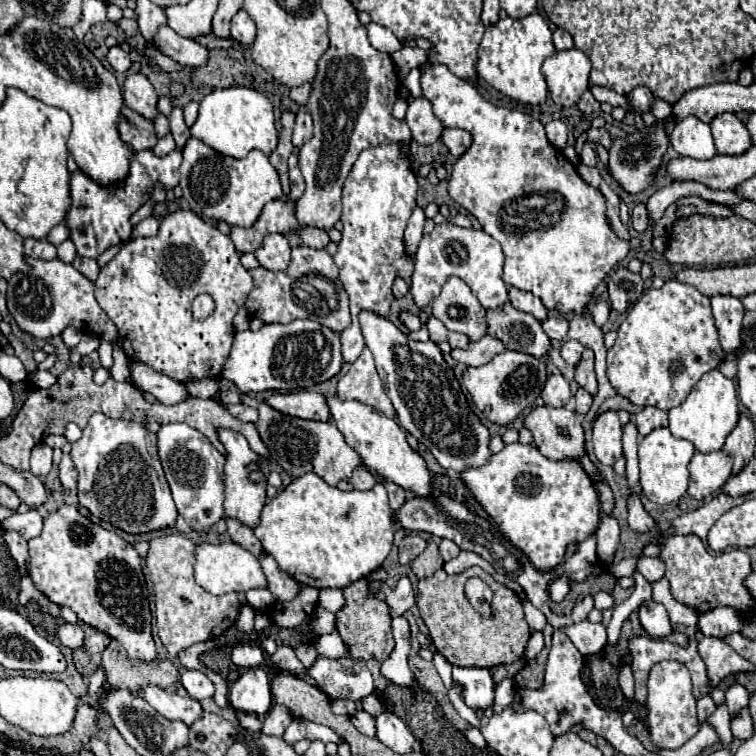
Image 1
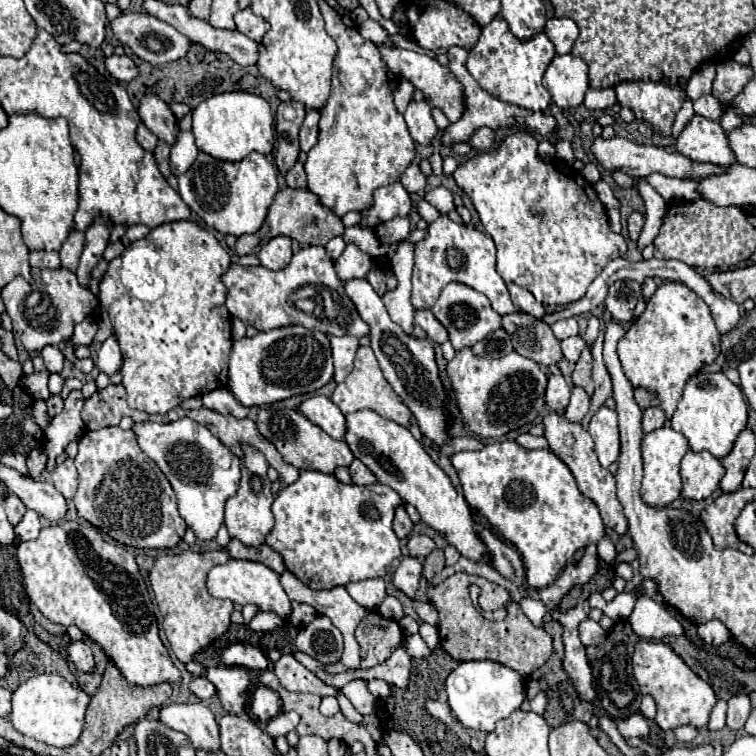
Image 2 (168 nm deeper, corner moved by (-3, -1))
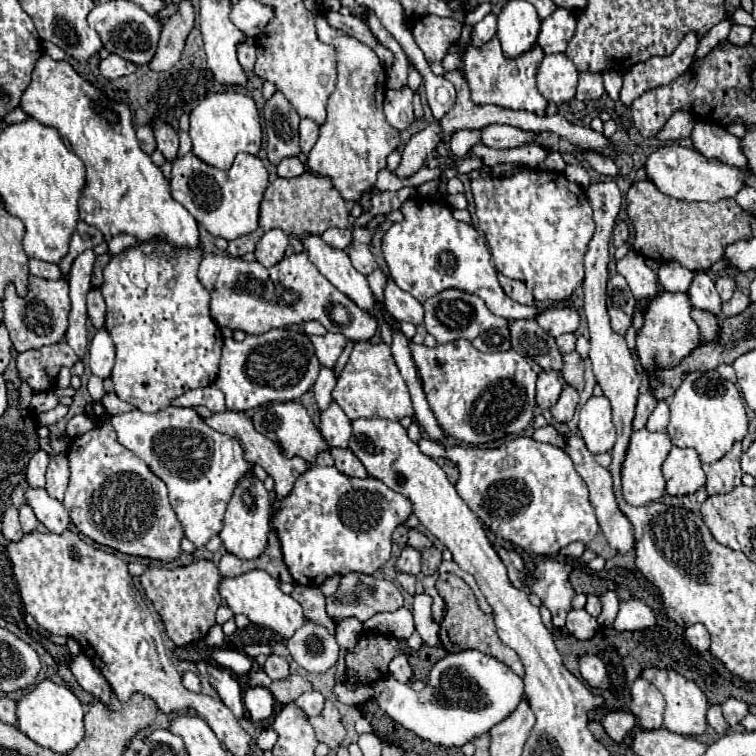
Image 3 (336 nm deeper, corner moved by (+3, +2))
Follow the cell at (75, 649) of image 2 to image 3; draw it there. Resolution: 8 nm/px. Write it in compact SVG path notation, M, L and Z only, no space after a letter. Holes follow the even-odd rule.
M84 653L72 657L70 669L72 669L72 673L74 673L74 677L76 677L76 681L80 683L82 689L90 691L96 699L100 699L104 703L110 701L110 685L108 685L108 681L104 679L100 669Z

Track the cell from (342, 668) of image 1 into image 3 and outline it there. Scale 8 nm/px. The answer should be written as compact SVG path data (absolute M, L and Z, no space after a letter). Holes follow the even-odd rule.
M460 651L446 655L432 667L430 681L422 691L414 691L390 675L374 681L372 691L382 711L418 737L436 745L462 747L476 735L490 731L518 707L524 695L524 683L498 659L480 651Z

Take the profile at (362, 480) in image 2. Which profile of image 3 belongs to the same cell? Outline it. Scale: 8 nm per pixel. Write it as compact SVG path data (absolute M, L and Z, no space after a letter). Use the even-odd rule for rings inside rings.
M332 449L330 453L334 457L334 467L340 473L344 473L348 477L360 477L360 479L368 477L364 465L358 461L358 457L350 449Z

